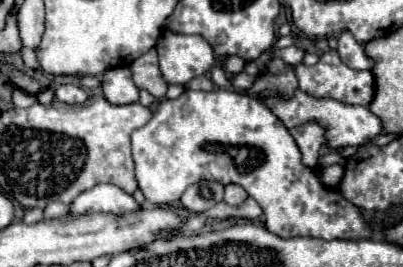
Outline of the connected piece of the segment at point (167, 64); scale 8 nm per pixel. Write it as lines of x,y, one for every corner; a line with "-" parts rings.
165,29
155,49
165,81
177,85
187,85
193,77
207,73
215,61
213,49
201,35
177,35

